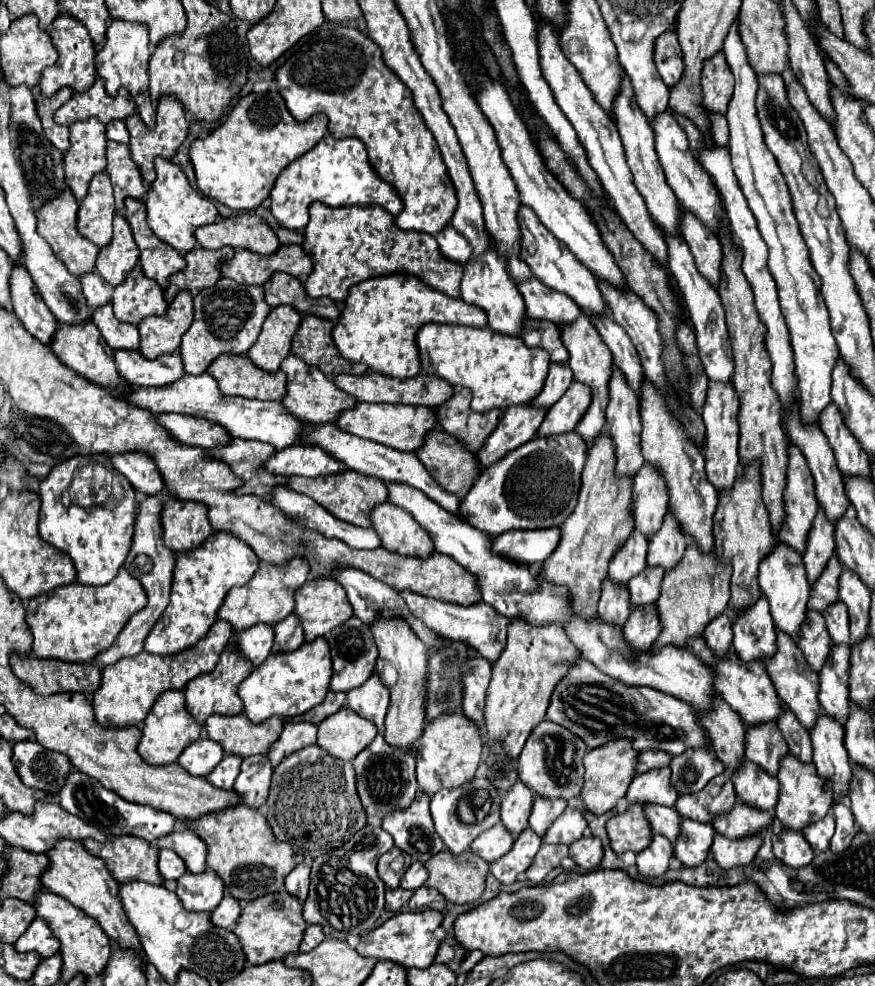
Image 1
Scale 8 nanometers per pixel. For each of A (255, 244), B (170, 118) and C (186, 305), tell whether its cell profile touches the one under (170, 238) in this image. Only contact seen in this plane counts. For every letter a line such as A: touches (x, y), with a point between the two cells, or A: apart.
A: touches (201, 226)
B: touches (154, 167)
C: apart

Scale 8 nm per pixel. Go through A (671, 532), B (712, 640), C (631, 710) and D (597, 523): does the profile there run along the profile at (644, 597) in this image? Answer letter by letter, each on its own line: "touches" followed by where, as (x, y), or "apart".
A: touches (657, 565)
B: apart
C: apart
D: apart

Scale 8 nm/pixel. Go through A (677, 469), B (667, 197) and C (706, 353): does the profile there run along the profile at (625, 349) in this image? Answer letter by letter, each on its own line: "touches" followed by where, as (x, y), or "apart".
A: touches (640, 388)
B: apart
C: apart

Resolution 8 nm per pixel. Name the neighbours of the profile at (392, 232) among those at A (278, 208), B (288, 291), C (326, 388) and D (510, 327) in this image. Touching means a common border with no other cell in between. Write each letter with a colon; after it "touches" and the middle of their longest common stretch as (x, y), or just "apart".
A: touches (347, 205)
B: touches (319, 296)
C: apart
D: touches (460, 282)

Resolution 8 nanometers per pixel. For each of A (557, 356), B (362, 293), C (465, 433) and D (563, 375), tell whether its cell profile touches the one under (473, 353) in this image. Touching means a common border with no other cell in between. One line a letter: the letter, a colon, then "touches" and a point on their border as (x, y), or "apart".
A: touches (536, 346)
B: touches (439, 323)
C: touches (471, 396)
D: touches (543, 384)

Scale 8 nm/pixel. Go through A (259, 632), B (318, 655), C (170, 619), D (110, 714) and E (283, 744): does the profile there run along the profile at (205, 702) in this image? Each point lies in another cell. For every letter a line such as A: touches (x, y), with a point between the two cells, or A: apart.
A: touches (241, 654)
B: touches (238, 687)
C: apart
D: touches (211, 670)
E: apart

